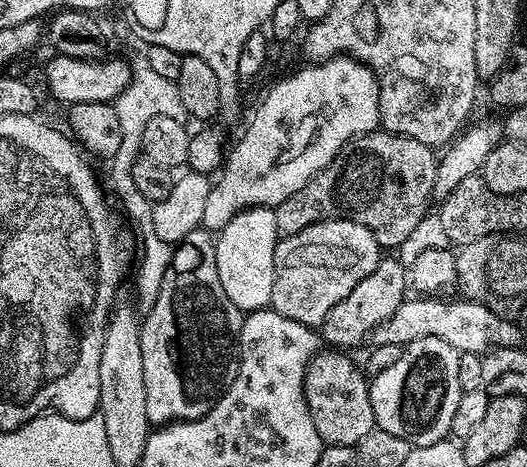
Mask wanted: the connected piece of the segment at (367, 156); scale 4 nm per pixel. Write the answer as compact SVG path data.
M381 128L372 131L371 134L361 134L354 138L300 192L288 196L279 206L273 207L276 216L276 228L279 235L295 234L304 228L308 228L317 222L327 222L333 218L347 218L356 224L364 224L369 230L374 231L379 247L397 248L408 240L409 234L414 231L416 224L427 217L426 210L434 198L434 185L436 184L436 168L439 155L435 147L428 144L420 144L420 140L412 140L408 136L390 134Z

